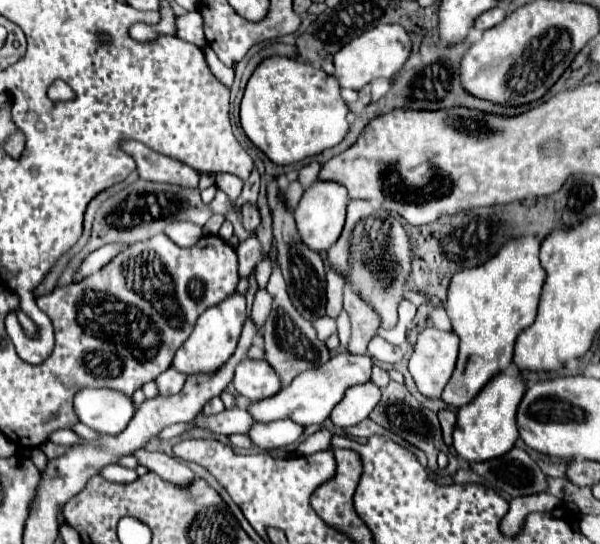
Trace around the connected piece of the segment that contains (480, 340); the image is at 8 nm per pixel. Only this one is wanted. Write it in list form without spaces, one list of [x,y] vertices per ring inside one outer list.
[[[520,237],[520,239],[506,243],[498,251],[498,255],[494,259],[490,259],[488,263],[474,267],[474,269],[466,269],[466,271],[456,273],[452,277],[450,289],[448,289],[448,301],[444,307],[446,307],[446,313],[452,321],[454,333],[460,337],[460,355],[458,355],[456,371],[442,393],[442,401],[446,401],[448,405],[452,405],[452,407],[468,405],[486,387],[486,383],[494,375],[506,371],[508,365],[512,363],[516,337],[526,327],[530,327],[534,323],[538,299],[540,299],[540,289],[542,289],[542,283],[546,279],[546,273],[538,261],[538,249],[540,249],[540,241],[536,237]]]

